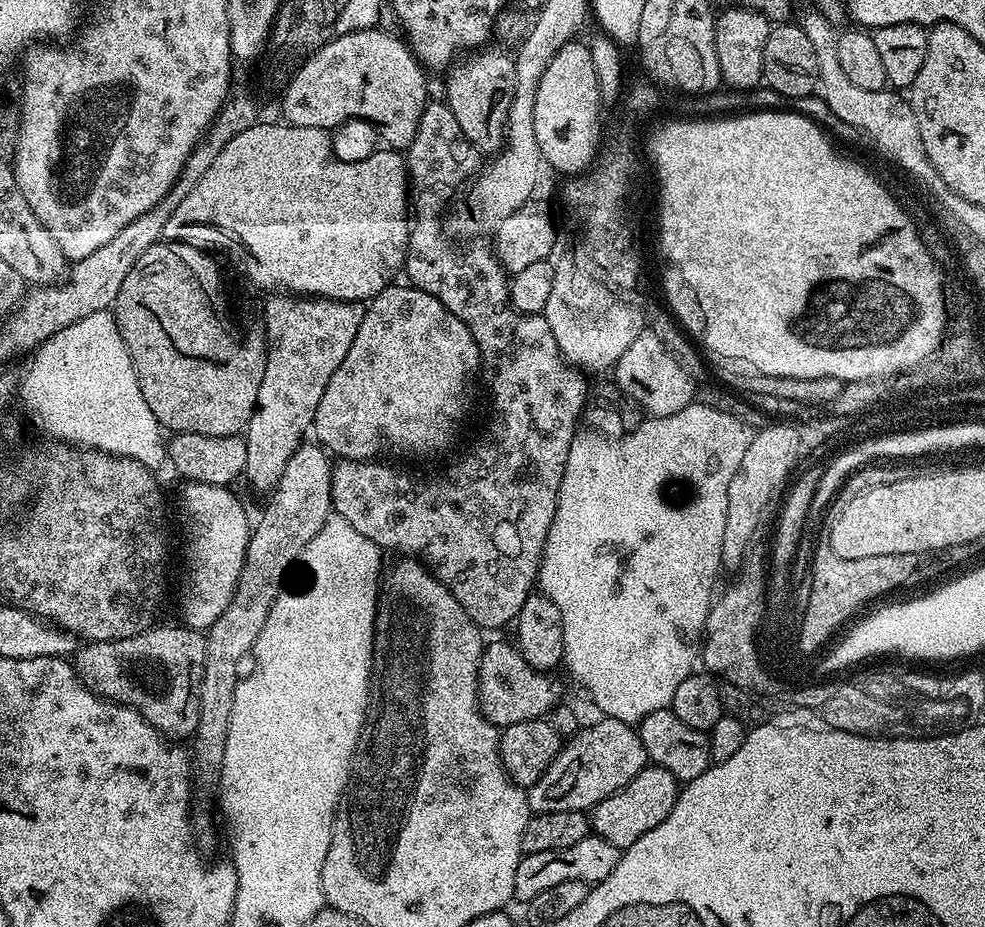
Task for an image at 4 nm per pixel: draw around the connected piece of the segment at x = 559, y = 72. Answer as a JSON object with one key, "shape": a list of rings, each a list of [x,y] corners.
{"shape":[[[573,42],[562,46],[562,50],[558,50],[558,54],[554,54],[554,58],[550,62],[550,66],[546,66],[546,74],[542,74],[542,82],[538,82],[538,98],[534,102],[534,138],[540,147],[541,157],[552,168],[557,168],[562,174],[583,174],[591,167],[592,161],[596,156],[596,149],[600,147],[602,139],[602,131],[600,132],[600,108],[602,109],[602,101],[600,99],[600,83],[598,82],[598,74],[594,70],[594,58],[590,58],[590,50],[588,44],[582,42]]]}

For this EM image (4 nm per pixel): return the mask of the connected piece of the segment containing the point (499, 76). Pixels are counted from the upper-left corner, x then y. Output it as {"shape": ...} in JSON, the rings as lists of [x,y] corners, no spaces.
{"shape":[[[473,51],[457,59],[446,72],[446,103],[450,110],[454,110],[454,118],[458,118],[458,126],[462,126],[464,137],[484,154],[495,153],[501,147],[508,123],[510,102],[514,98],[516,65],[511,55],[503,56],[500,52],[488,51]]]}

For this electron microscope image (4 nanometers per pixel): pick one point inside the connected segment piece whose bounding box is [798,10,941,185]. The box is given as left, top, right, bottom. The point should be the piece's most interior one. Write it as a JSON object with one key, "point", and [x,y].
{"point":[888,119]}

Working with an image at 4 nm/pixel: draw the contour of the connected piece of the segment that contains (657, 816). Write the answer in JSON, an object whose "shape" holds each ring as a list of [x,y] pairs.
{"shape":[[[645,766],[626,786],[619,788],[614,794],[602,798],[590,810],[590,828],[595,835],[602,837],[610,846],[621,850],[634,846],[646,830],[654,830],[670,810],[674,810],[676,800],[680,796],[681,785],[670,774],[670,770]]]}

